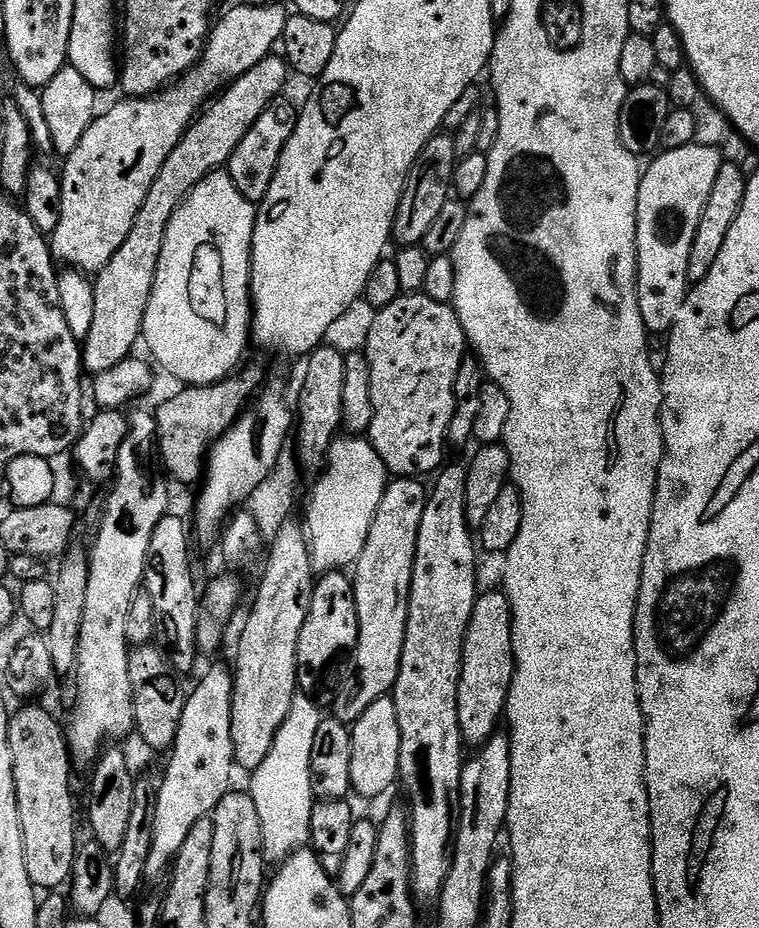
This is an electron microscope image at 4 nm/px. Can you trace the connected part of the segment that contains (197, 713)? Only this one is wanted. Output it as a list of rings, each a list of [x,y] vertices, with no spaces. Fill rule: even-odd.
[[[216,664],[196,684],[193,692],[187,693],[182,722],[178,726],[176,740],[172,743],[170,755],[167,757],[168,769],[164,772],[164,781],[159,781],[156,789],[156,809],[154,810],[154,842],[150,846],[150,859],[146,862],[146,877],[154,878],[171,869],[178,850],[182,850],[182,842],[194,830],[197,822],[209,819],[212,812],[222,802],[227,792],[233,791],[232,768],[236,764],[234,742],[232,741],[232,682],[234,676],[222,665]]]

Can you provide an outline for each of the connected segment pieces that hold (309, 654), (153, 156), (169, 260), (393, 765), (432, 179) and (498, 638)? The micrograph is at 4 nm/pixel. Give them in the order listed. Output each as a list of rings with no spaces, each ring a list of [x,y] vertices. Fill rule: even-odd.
[[[337,570],[323,573],[315,581],[312,589],[312,601],[310,610],[306,614],[306,622],[302,626],[302,634],[298,634],[298,654],[296,655],[296,687],[301,693],[315,693],[316,683],[324,672],[324,667],[331,662],[335,656],[343,652],[351,653],[358,642],[360,623],[358,622],[358,606],[356,605],[356,585],[353,577],[347,571]]]
[[[236,4],[224,17],[212,26],[208,42],[204,45],[204,53],[200,63],[190,72],[185,72],[171,86],[150,96],[120,98],[113,108],[99,113],[93,120],[90,130],[82,134],[82,142],[63,161],[64,172],[60,176],[62,190],[62,210],[58,218],[58,226],[50,233],[53,257],[73,269],[85,274],[100,272],[118,254],[118,246],[126,242],[126,234],[130,234],[130,226],[134,226],[134,217],[142,210],[142,202],[146,202],[146,194],[150,194],[150,186],[154,186],[154,178],[158,178],[158,170],[162,170],[162,162],[170,158],[170,150],[178,146],[180,139],[192,121],[200,115],[202,109],[223,89],[232,83],[237,76],[246,74],[250,66],[258,66],[262,58],[273,55],[272,48],[284,39],[289,9],[280,4]]]
[[[227,171],[212,172],[187,196],[180,204],[180,208],[170,218],[170,226],[166,226],[166,242],[162,242],[162,258],[158,258],[158,270],[154,278],[154,286],[150,294],[150,302],[146,306],[144,319],[143,343],[148,343],[152,351],[151,359],[157,365],[161,364],[170,375],[184,386],[199,386],[201,384],[218,384],[228,379],[241,367],[240,359],[250,345],[250,329],[252,326],[252,239],[256,225],[257,205],[250,203],[242,194],[238,194],[238,186],[228,177]]]
[[[383,696],[356,724],[352,730],[352,757],[350,758],[350,782],[352,792],[360,796],[380,796],[391,784],[397,783],[400,774],[400,727],[395,699]]]
[[[437,134],[431,136],[426,142],[420,157],[408,172],[408,181],[398,206],[398,214],[394,218],[392,227],[392,240],[400,248],[415,248],[423,245],[430,225],[436,221],[437,215],[446,206],[453,191],[452,179],[458,163],[456,155],[456,138],[452,134]],[[448,135],[448,136],[444,136]]]
[[[481,591],[476,597],[474,614],[466,630],[462,670],[458,682],[458,726],[460,737],[469,749],[479,749],[491,736],[497,735],[508,707],[512,676],[518,671],[512,653],[512,607],[508,593]]]

